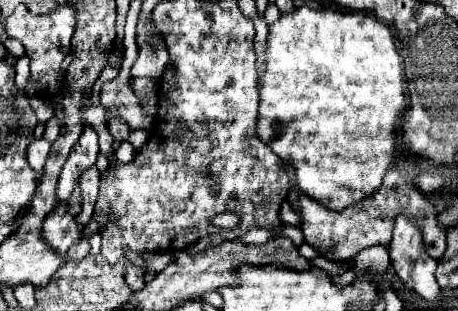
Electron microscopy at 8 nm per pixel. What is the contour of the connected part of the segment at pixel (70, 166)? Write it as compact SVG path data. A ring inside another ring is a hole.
M89 125L85 127L85 131L81 133L81 137L77 139L77 143L71 149L69 159L63 165L63 171L59 175L59 185L57 185L57 195L59 199L67 199L71 195L71 191L75 189L81 173L85 169L89 169L91 165L95 165L97 161L97 153L99 153L99 145L97 145L97 133L95 129Z

